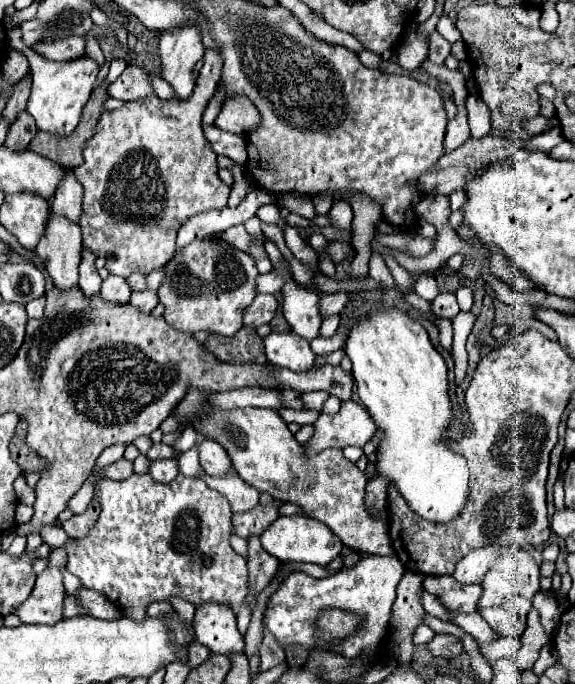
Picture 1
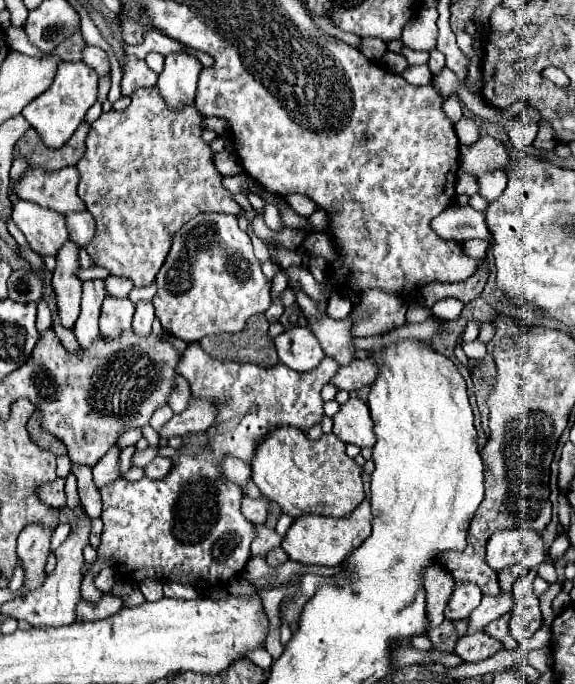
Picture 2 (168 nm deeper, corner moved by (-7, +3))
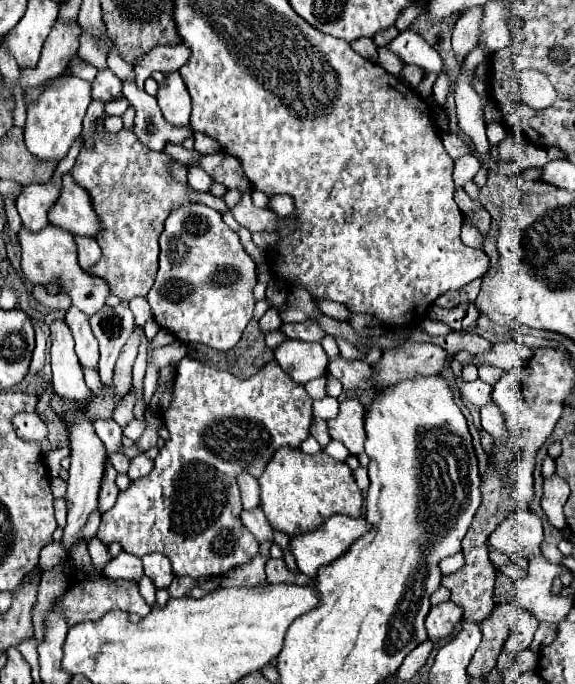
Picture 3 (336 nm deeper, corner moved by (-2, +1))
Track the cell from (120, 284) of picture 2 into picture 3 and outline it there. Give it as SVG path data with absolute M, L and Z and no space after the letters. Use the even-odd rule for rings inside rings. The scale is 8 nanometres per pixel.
M49 223L47 227L43 227L37 233L29 231L27 227L21 227L17 237L19 237L19 245L21 245L21 267L23 267L25 277L31 283L41 283L41 285L57 283L57 285L61 285L61 289L71 295L73 305L77 309L81 309L85 315L93 315L105 305L105 301L109 297L109 287L105 287L105 279L91 277L89 273L85 273L79 267L77 249L75 249L71 233L67 233L65 229L53 227Z

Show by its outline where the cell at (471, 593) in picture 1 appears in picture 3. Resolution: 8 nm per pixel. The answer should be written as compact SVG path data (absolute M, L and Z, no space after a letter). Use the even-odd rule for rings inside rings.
M441 603L437 607L431 607L429 615L427 615L427 621L425 621L425 627L427 627L427 633L431 639L443 639L447 637L453 627L457 625L457 621L461 621L461 609L457 607L457 603Z

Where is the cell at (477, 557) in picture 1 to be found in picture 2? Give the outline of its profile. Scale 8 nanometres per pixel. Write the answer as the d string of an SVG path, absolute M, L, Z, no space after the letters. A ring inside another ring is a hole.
M504 529L496 531L488 539L486 563L494 571L506 569L520 561L526 561L528 567L538 567L542 561L552 561L540 533L530 529Z

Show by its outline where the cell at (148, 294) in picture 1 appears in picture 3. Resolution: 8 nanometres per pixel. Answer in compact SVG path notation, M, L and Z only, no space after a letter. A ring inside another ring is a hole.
M137 325L137 327L133 329L131 337L127 339L121 357L117 359L115 377L113 377L115 393L117 393L117 395L125 395L125 393L131 389L131 367L133 367L133 361L135 361L135 357L137 357L137 349L139 349L143 337L145 337L143 327Z

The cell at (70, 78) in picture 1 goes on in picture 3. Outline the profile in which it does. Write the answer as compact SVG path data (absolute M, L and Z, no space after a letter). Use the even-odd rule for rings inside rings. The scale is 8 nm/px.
M61 75L43 89L43 93L39 95L37 101L27 105L25 145L35 157L39 157L43 161L49 161L49 159L61 161L67 155L75 137L81 133L81 121L91 103L89 91L91 91L89 81L75 77L75 75Z

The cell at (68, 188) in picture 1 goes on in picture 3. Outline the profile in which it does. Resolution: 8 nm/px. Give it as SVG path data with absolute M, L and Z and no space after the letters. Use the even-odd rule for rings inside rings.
M77 235L73 239L77 245L77 253L79 253L79 265L83 269L89 269L101 257L101 249L99 249L97 241L93 237L83 237L83 235Z

